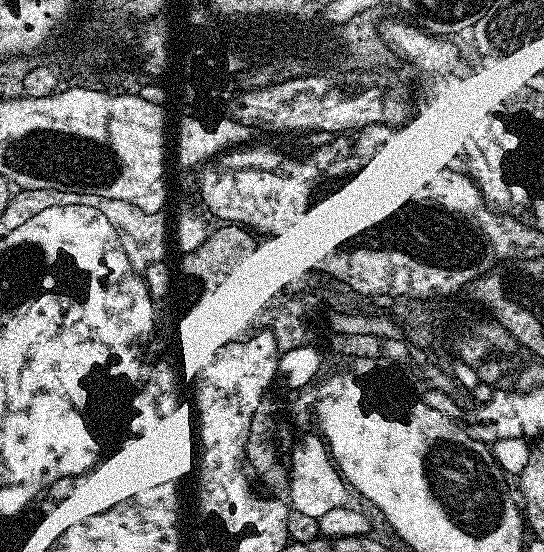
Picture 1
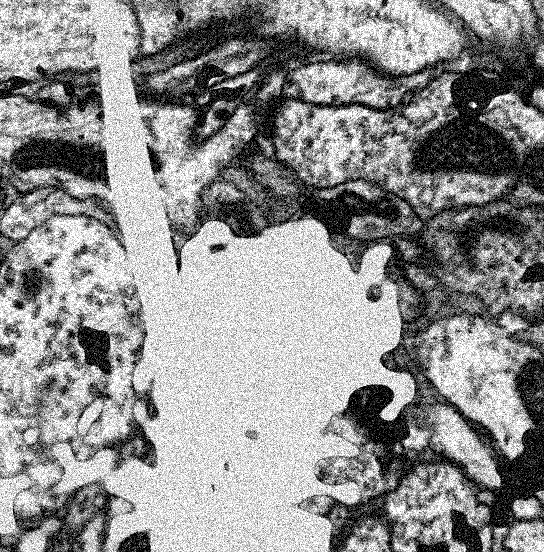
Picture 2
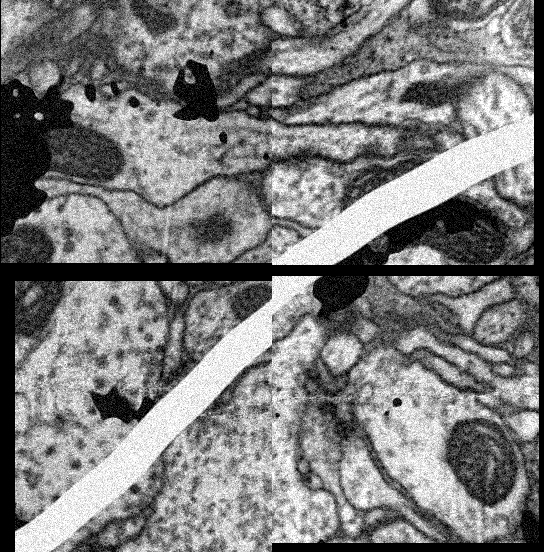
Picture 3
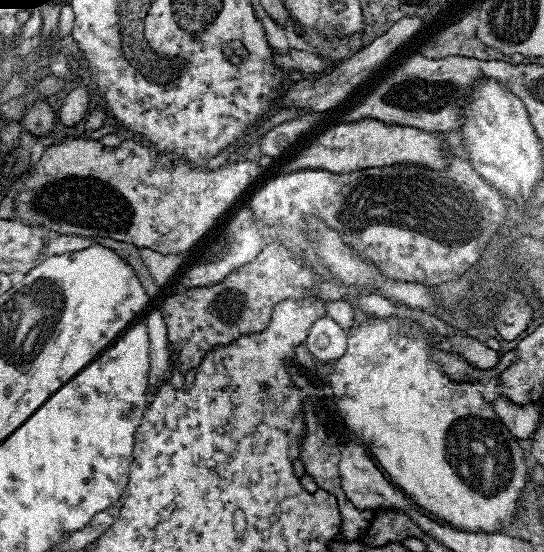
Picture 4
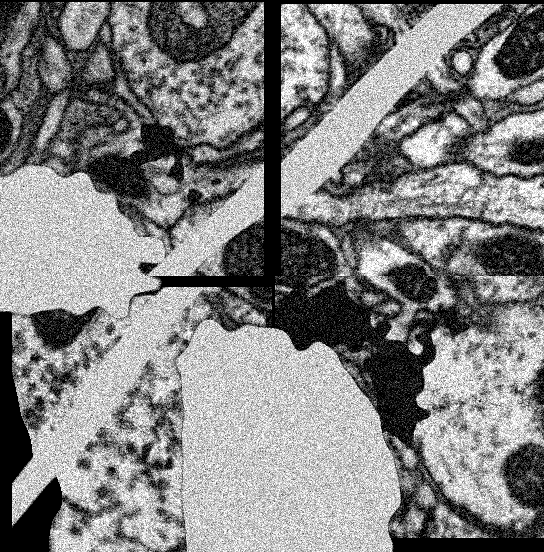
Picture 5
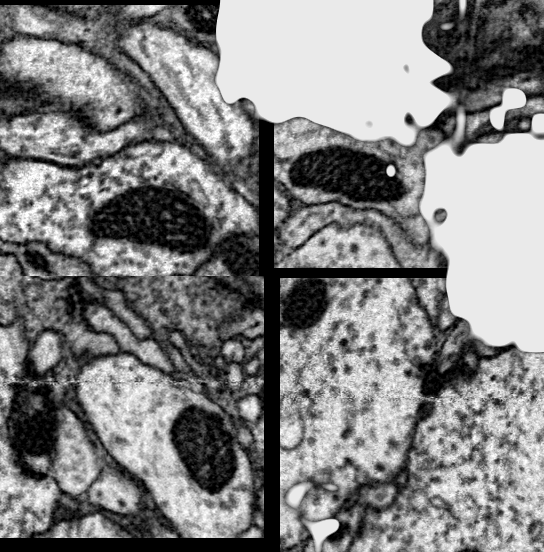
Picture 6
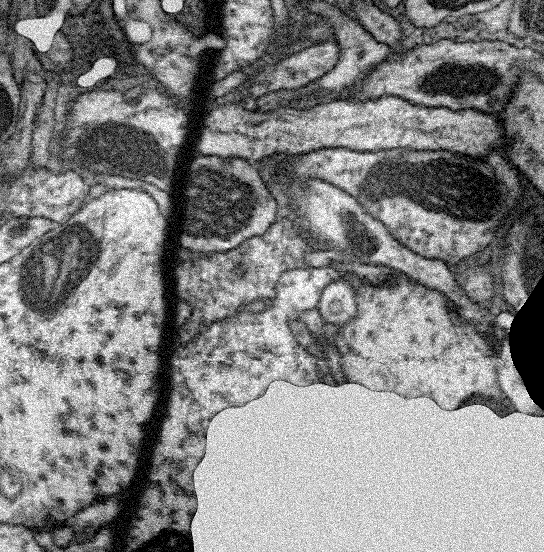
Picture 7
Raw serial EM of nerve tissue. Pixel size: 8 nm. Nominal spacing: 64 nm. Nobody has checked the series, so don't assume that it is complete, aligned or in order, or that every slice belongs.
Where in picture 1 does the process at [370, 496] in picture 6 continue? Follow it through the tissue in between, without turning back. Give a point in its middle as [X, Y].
[67, 488]

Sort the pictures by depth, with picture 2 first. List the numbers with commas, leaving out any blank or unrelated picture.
2, 6, 1, 3, 4, 7, 5

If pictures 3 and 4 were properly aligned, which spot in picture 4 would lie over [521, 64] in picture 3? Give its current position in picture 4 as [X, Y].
[505, 60]

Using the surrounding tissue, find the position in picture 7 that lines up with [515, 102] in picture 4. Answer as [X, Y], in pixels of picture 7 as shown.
[543, 86]

